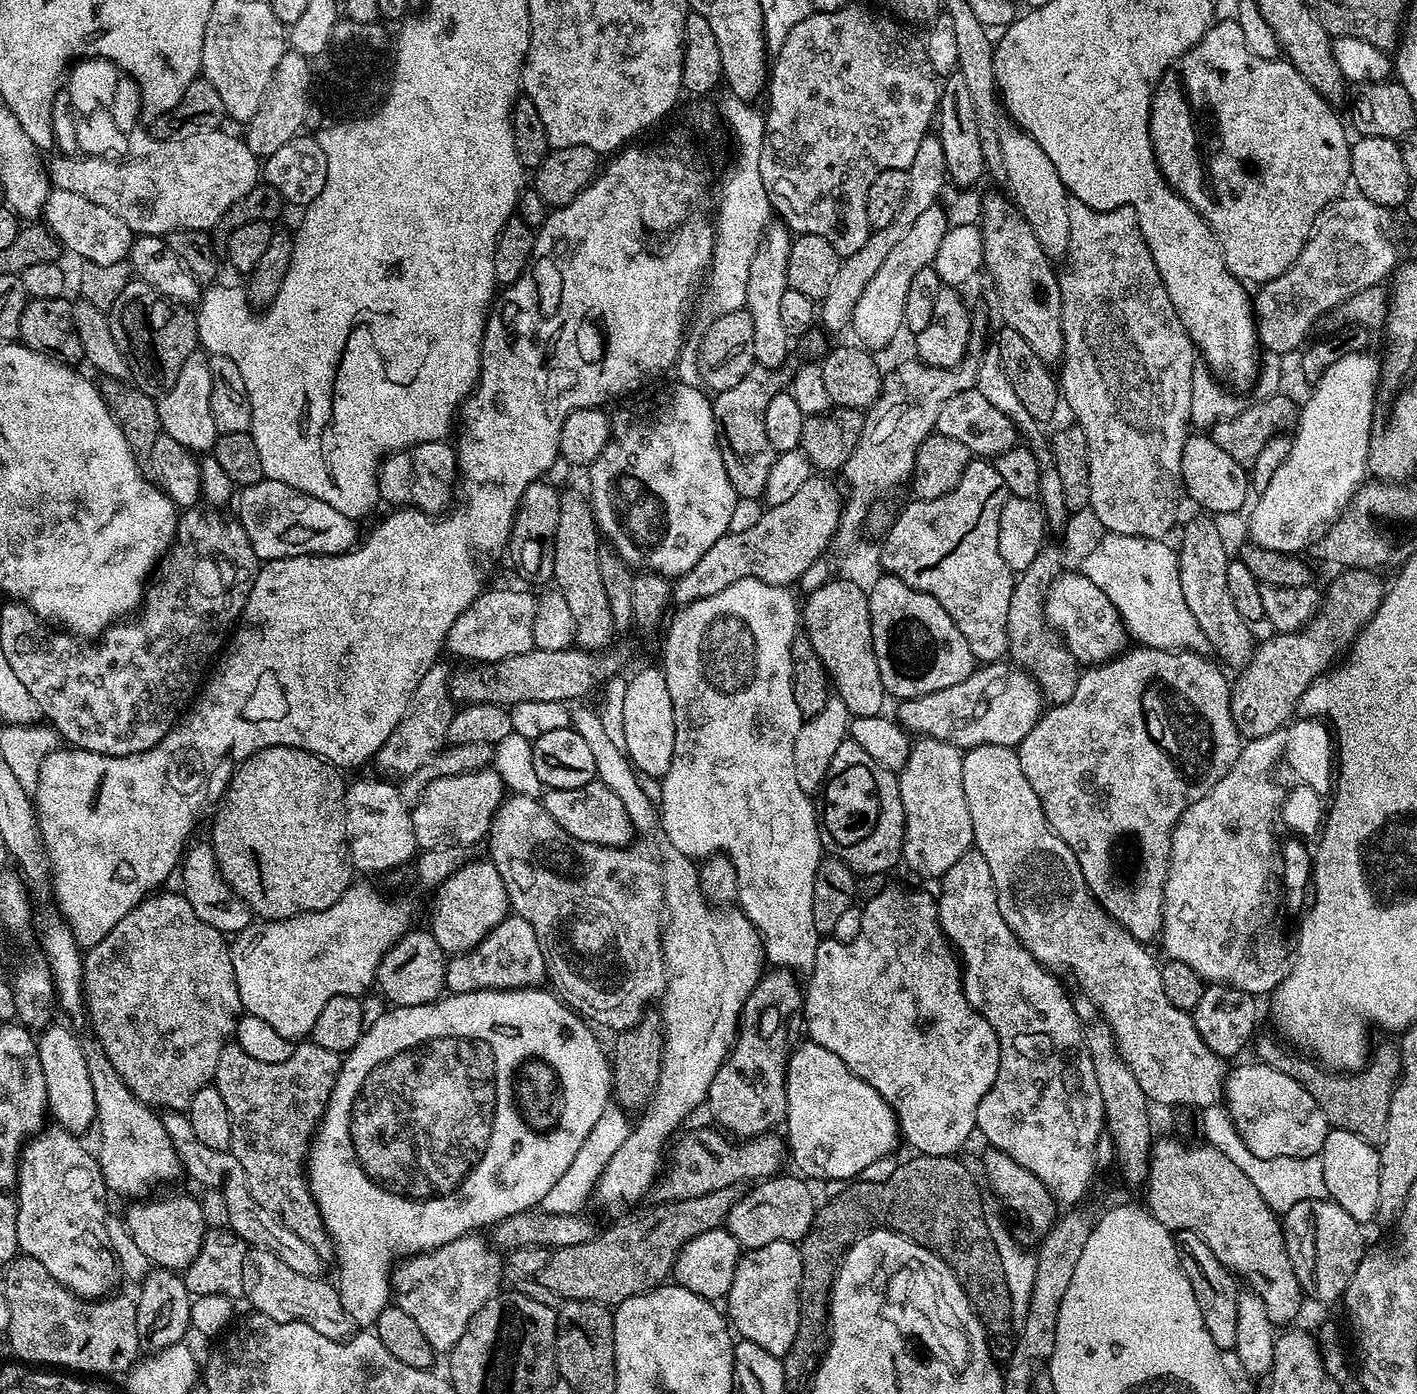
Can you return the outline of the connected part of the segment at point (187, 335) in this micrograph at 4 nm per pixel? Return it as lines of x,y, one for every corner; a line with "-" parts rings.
139,278
131,280
126,290
114,298
114,306
107,309
106,315
110,322
110,334
114,334
114,342
126,358
136,387
147,396
163,396
170,386
174,386
178,370
182,370
182,362
186,362
186,358
197,351
195,315

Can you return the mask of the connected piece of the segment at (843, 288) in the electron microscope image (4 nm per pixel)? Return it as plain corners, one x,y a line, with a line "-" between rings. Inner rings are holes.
925,142
921,144
918,154
914,158
914,162
907,168
908,185
906,186
906,198
902,202
902,206
898,210
898,214
894,218
894,222
890,222
890,226
885,228
877,228
871,233
866,242
866,246
862,246
862,250
858,250
858,254
850,254
841,259
838,266
838,275
830,282
830,291
824,295
824,299
818,304
818,320
822,325
825,324
832,332
840,332
849,327
852,322
855,306
862,296
862,292
866,290
867,283
874,278
874,274
878,272
879,266
885,261
887,254
893,250
894,246
907,233
910,226
917,221
918,214
929,209
932,204
937,203
941,198
940,191
943,190
945,180
944,155
942,154
942,146
939,142

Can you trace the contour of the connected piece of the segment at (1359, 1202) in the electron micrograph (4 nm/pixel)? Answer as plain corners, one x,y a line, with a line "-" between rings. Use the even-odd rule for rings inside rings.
1332,1128
1326,1134
1326,1142
1322,1146
1319,1158
1322,1162
1322,1174
1326,1178
1327,1198
1342,1206
1360,1225
1367,1225
1367,1220
1375,1221
1380,1210
1380,1153
1377,1145
1371,1139
1354,1134
1350,1130

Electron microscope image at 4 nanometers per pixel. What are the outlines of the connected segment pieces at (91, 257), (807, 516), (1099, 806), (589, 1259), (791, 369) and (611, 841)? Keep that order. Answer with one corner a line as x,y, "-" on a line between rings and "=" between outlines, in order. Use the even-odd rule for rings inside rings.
52,188
44,203
42,220
48,231
60,241
61,249
68,251
69,248
74,255
81,256
81,261
110,266
110,262
128,260
128,251
132,249
134,239
132,228
126,226
118,214
110,214
106,206
98,206
82,198
82,194
=
813,474
806,486
801,486
787,502
782,502
782,506
773,508
765,507
762,518
750,530
738,530
737,532
726,533
686,574
675,577
671,585
671,599
677,605
692,604
698,598
706,598
710,594
716,594
718,590
726,590
726,586
734,586
734,582
742,582
742,578
758,578
767,584
783,584
792,586
799,581
800,577
815,560
821,559
825,555
828,543
833,543
840,527
840,509
842,507
842,494
836,490
835,486
820,474
=
1132,646
1120,653
1119,656
1105,660
1079,673
1078,679
1073,683
1067,693
1068,701
1057,708
1049,707
1040,717
1040,721
1022,738
1022,742
1016,748
1016,757
1020,760
1022,774
1026,774
1026,782
1034,786
1034,794
1038,794
1038,802
1042,802
1042,810
1046,814
1046,822
1070,846
1074,852
1074,858
1078,860
1078,866
1082,868
1082,874
1086,878
1086,886
1092,892
1092,897
1104,908
1104,913
1111,916
1117,924
1125,928
1130,935
1141,942
1155,941
1160,930
1160,910
1164,907
1164,883
1168,881
1168,855
1172,849
1172,827
1176,825
1181,814
1188,809
1198,798
1202,798
1212,789
1220,779
1227,774
1230,766
1240,757
1242,737
1234,726
1234,718
1230,714
1230,680
1220,673
1221,665
1215,659
1207,660
1200,656
1196,650
1169,650
1154,649
1143,646
-
1154,706
1160,706
1160,714
1154,716
-
1142,714
1146,714
1146,720
1164,720
1164,760
1160,760
1160,746
1154,748
1154,752
1144,754
1142,752
=
736,1188
714,1190
698,1198
670,1200
657,1203
657,1208
649,1210
645,1216
636,1216
633,1220
624,1220
621,1224
612,1224
604,1233
593,1235
592,1239
578,1246
557,1248
551,1253
548,1263
534,1278
547,1289
566,1300
589,1300
595,1304
615,1306
626,1302
626,1298
659,1288
672,1276
672,1267
676,1265
676,1256
690,1238
706,1234
706,1230
721,1227
727,1221
730,1206
734,1206
738,1192
=
792,360
785,361
781,368
753,367
751,375
747,376
731,387
715,395
713,408
719,426
725,451
734,454
739,462
732,460
726,462
728,477
736,490
737,497
741,499
759,499
765,490
766,479
770,474
776,453
766,438
765,416
766,407
774,396
785,391
796,373
797,363
=
593,782
574,790
550,788
543,793
542,803
550,818
554,818
554,822
558,822
566,834
582,842
611,848
625,848
627,844
633,843
634,829
630,814
626,814
626,806
622,806
618,794
614,794
614,790
604,784

